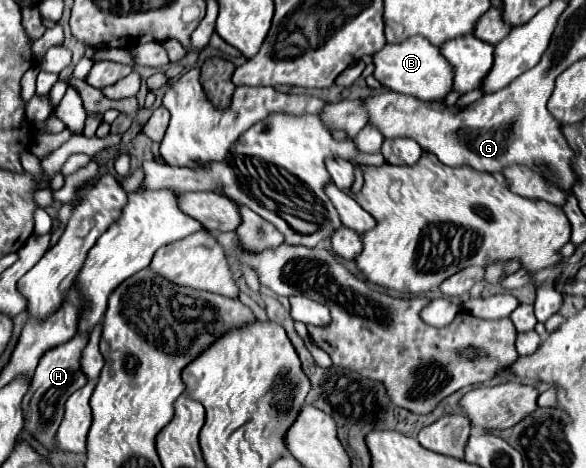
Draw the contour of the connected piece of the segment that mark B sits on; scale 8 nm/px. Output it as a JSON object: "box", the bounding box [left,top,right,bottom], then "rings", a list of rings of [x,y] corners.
{"box":[373,36,451,100],"rings":[[[421,36],[407,38],[399,44],[385,44],[379,52],[373,54],[373,76],[389,90],[399,94],[409,94],[419,100],[441,100],[451,92],[451,74],[447,60],[441,56],[439,48],[429,44],[429,40]]]}

